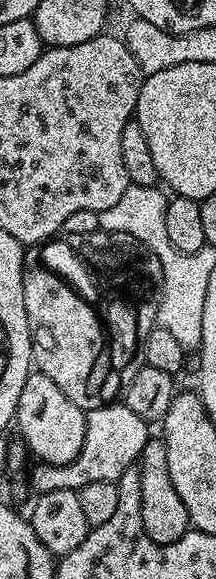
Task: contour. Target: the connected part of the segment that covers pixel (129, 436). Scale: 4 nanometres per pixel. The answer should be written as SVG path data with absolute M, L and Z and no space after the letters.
M114 403L88 410L85 415L85 426L87 435L83 439L83 451L79 451L74 461L66 465L34 464L33 474L31 474L32 469L28 474L28 477L30 476L29 485L34 489L34 494L40 495L47 491L59 491L60 489L79 490L87 487L87 483L117 482L127 470L134 468L140 462L143 447L151 440L150 426L143 419L139 419L139 415L135 415L135 411L131 411L124 403Z

